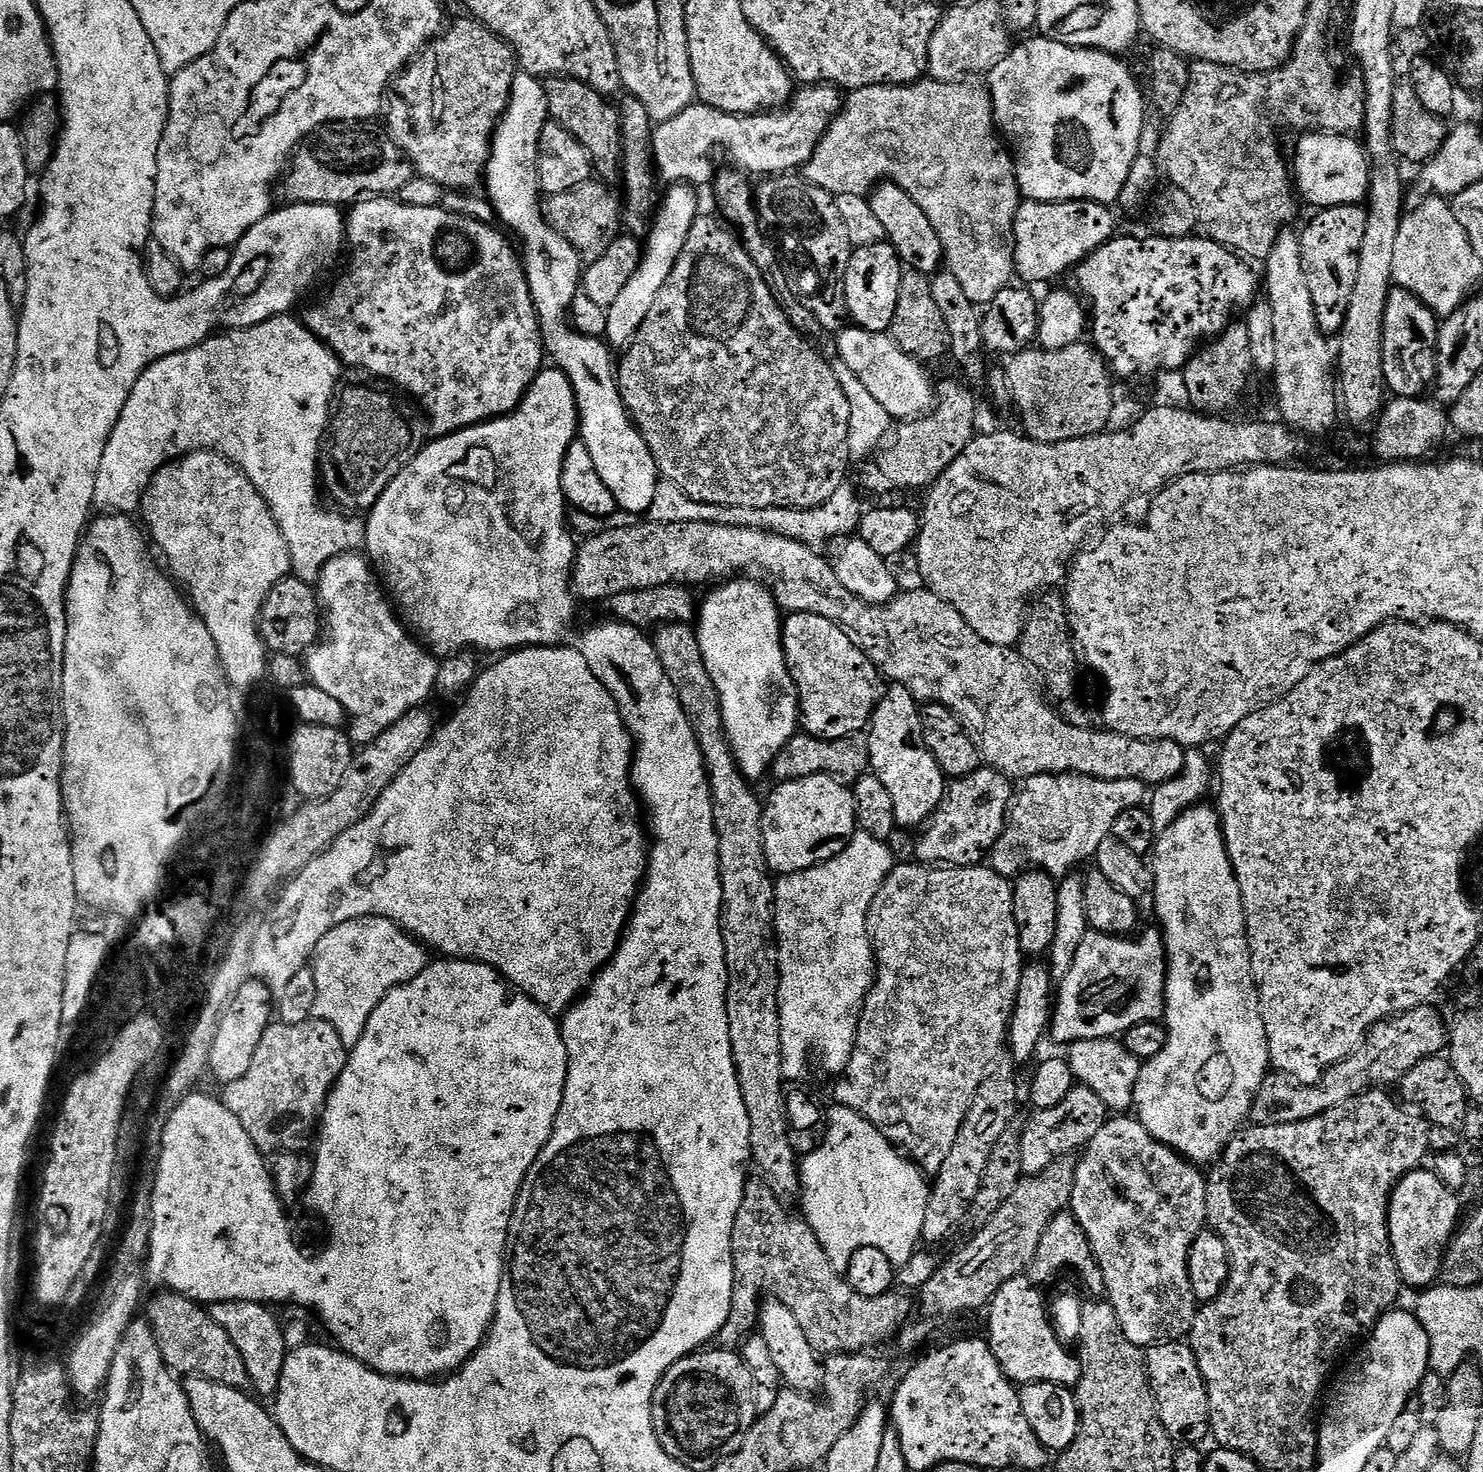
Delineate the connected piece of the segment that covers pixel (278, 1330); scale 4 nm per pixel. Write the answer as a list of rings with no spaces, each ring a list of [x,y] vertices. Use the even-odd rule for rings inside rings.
[[[231,1300],[214,1304],[211,1305],[210,1311],[214,1322],[218,1322],[218,1326],[222,1326],[222,1330],[226,1330],[226,1334],[230,1334],[234,1346],[238,1346],[238,1350],[246,1362],[255,1391],[260,1391],[261,1397],[275,1397],[282,1378],[284,1357],[290,1351],[284,1345],[284,1329],[281,1321],[276,1321],[276,1316],[272,1313],[275,1311],[271,1307],[255,1304],[249,1300]]]

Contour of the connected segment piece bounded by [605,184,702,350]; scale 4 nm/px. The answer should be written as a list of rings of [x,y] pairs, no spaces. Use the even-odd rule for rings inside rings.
[[[677,184],[663,193],[660,207],[656,209],[652,226],[648,229],[640,265],[634,270],[630,282],[622,286],[618,298],[614,298],[614,302],[606,309],[605,337],[609,348],[623,350],[632,343],[642,322],[646,322],[646,314],[650,314],[651,308],[654,307],[658,294],[662,294],[662,286],[666,286],[666,278],[670,278],[670,270],[674,270],[674,262],[678,262],[682,254],[682,246],[686,246],[686,238],[697,216],[702,212],[696,190],[695,187],[687,184]]]

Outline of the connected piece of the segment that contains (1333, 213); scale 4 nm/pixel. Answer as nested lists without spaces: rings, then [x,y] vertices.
[[[1343,204],[1333,208],[1321,208],[1316,217],[1299,233],[1302,246],[1302,264],[1306,270],[1306,282],[1310,282],[1310,298],[1314,302],[1316,321],[1321,332],[1339,333],[1350,306],[1350,294],[1354,294],[1354,281],[1358,278],[1358,262],[1362,250],[1362,238],[1366,238],[1367,211],[1358,204]]]

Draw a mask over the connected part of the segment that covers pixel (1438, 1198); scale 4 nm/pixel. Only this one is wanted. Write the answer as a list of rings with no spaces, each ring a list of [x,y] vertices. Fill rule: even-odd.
[[[1417,1170],[1397,1183],[1388,1204],[1388,1233],[1401,1281],[1415,1290],[1431,1288],[1440,1280],[1444,1255],[1461,1223],[1460,1196],[1440,1180],[1435,1171]]]

